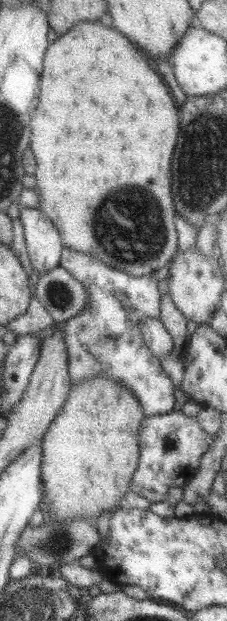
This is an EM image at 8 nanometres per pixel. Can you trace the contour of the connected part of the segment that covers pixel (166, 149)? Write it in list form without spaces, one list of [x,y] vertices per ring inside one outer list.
[[[76,22],[64,35],[59,35],[52,43],[47,45],[43,55],[41,76],[39,81],[39,100],[31,113],[30,149],[36,157],[34,190],[39,193],[38,209],[50,219],[60,237],[62,247],[70,251],[80,251],[84,255],[92,255],[102,265],[114,267],[134,277],[154,275],[162,269],[177,254],[178,241],[175,229],[176,211],[172,207],[172,191],[170,191],[170,157],[174,153],[174,143],[178,135],[178,113],[176,105],[168,93],[168,87],[148,67],[148,61],[142,53],[118,31],[104,27],[98,22]]]

